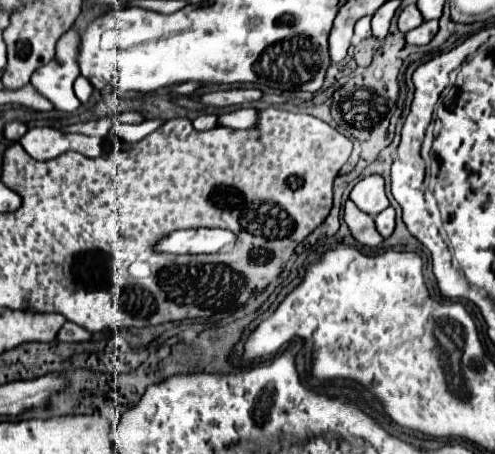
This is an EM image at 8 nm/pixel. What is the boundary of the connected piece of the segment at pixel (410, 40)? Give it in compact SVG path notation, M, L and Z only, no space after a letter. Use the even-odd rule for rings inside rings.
M424 21L420 27L406 33L406 43L408 45L428 45L436 33L438 33L438 21Z

